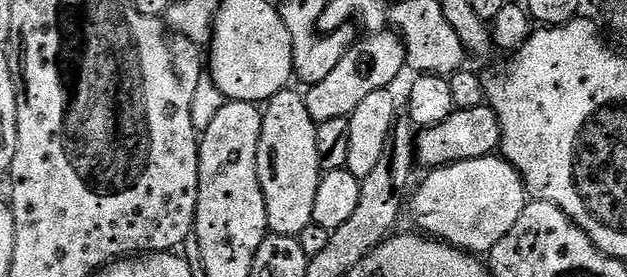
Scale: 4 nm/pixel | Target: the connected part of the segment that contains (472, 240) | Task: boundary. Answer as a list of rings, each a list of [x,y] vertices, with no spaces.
[[[493,154],[482,158],[470,158],[462,162],[447,164],[441,168],[431,169],[424,181],[415,185],[410,196],[410,216],[416,219],[421,233],[427,234],[431,239],[441,241],[460,249],[461,252],[473,254],[487,254],[506,234],[510,234],[510,226],[518,222],[518,214],[522,214],[524,205],[530,197],[524,186],[524,179],[520,171],[503,155]]]

